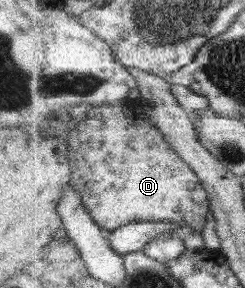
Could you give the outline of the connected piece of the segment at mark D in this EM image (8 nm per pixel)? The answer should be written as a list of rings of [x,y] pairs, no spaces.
[[[122,99],[112,103],[111,105],[101,105],[100,107],[90,107],[84,114],[79,114],[78,122],[73,125],[70,134],[67,138],[67,142],[70,142],[66,146],[68,156],[70,156],[70,164],[72,164],[72,184],[78,194],[82,194],[83,203],[90,216],[94,217],[94,221],[107,233],[116,231],[118,228],[126,227],[131,223],[138,222],[166,222],[167,224],[179,224],[182,233],[187,234],[199,234],[206,224],[206,216],[210,212],[210,200],[208,191],[202,187],[202,181],[200,177],[194,171],[194,168],[190,167],[190,164],[186,164],[186,161],[180,156],[178,151],[172,150],[170,143],[166,141],[164,133],[160,132],[160,129],[146,117],[144,109],[142,109],[141,100]]]

